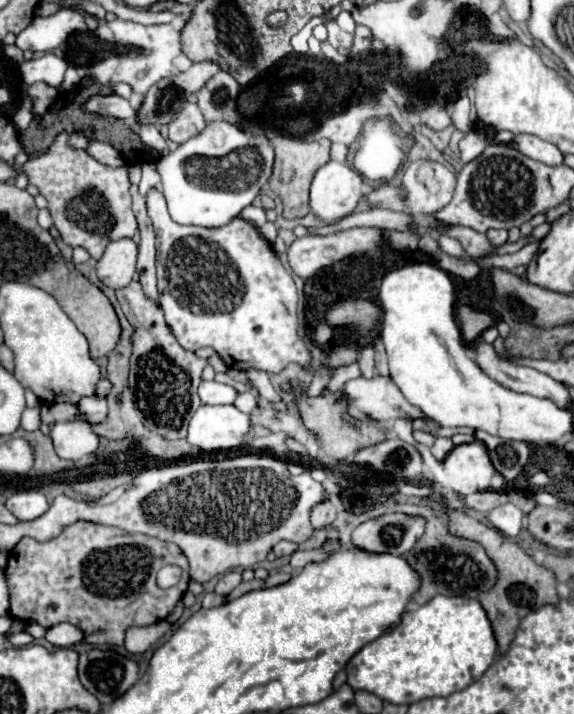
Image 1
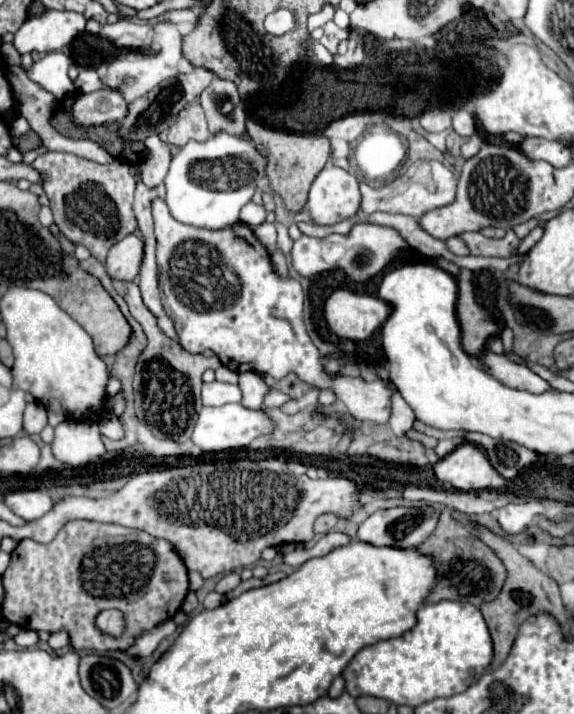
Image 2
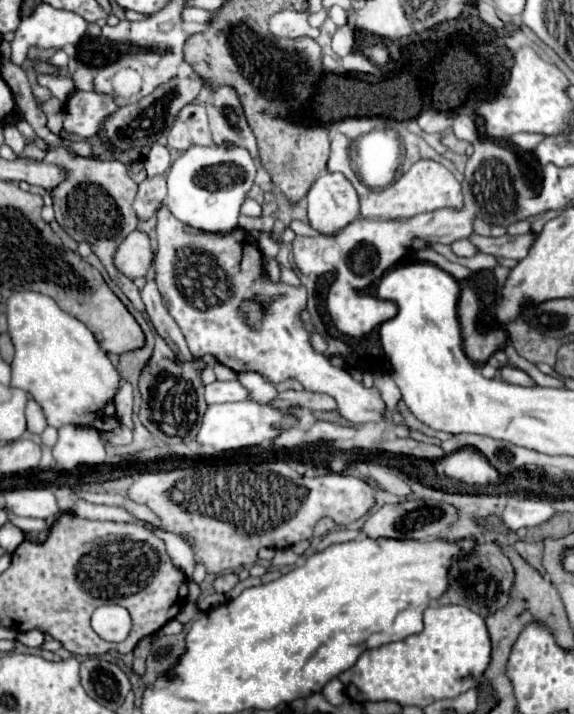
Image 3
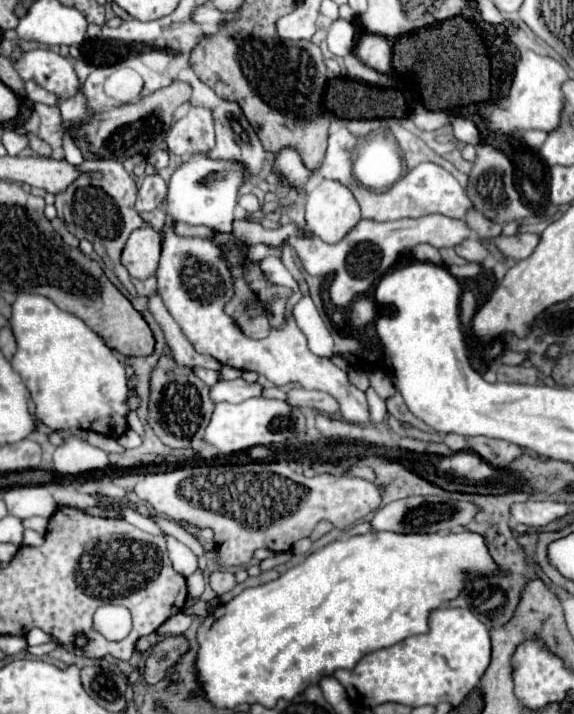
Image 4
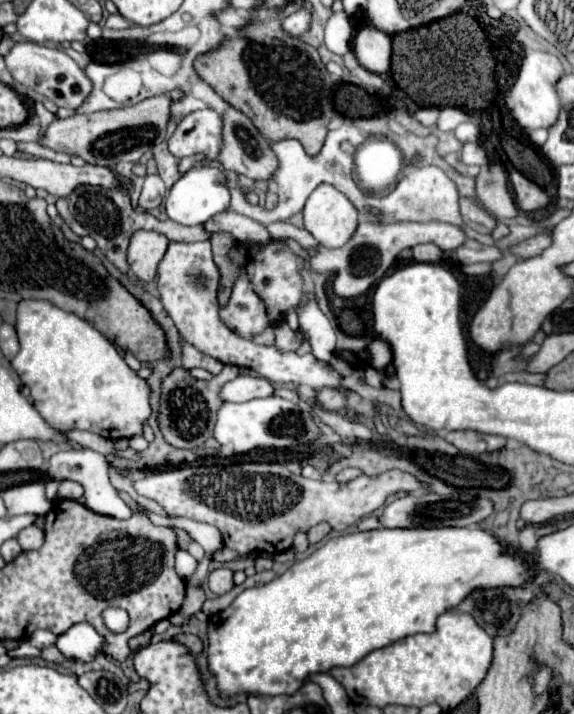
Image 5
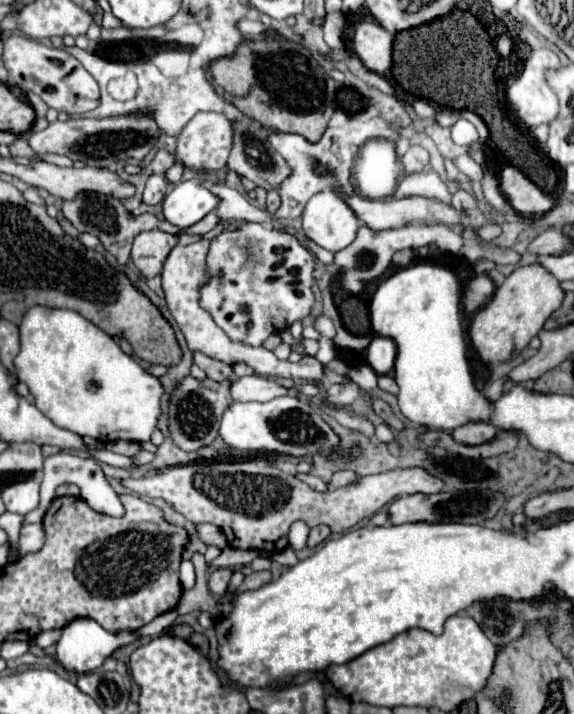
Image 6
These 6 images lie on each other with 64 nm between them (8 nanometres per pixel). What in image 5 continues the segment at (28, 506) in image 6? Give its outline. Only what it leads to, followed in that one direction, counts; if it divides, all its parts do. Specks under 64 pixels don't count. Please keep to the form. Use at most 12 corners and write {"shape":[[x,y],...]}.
{"shape":[[44,482],[4,490],[10,516],[44,516],[54,506]]}

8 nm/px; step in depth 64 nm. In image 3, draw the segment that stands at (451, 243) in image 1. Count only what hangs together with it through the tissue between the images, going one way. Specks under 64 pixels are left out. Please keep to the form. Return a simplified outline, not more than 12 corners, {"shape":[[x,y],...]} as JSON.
{"shape":[[456,240],[450,248],[456,256],[474,256],[470,240]]}

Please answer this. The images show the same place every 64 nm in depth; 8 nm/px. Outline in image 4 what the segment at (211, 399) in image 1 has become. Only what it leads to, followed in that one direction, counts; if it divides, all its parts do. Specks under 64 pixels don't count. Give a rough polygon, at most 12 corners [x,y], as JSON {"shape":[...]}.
{"shape":[[218,380],[212,402],[240,402],[260,396],[260,384]]}

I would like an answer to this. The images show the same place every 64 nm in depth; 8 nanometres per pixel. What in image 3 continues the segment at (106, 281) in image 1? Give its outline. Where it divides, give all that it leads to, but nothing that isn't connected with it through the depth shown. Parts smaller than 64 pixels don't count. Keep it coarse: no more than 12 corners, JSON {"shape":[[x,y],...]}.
{"shape":[[134,230],[114,252],[114,266],[130,280],[150,272],[154,252]]}

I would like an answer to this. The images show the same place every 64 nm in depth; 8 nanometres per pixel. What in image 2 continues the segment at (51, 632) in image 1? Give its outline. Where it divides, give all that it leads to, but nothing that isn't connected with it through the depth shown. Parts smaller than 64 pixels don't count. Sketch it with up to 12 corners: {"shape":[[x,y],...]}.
{"shape":[[66,630],[50,634],[48,644],[52,650],[70,644],[70,634]]}

